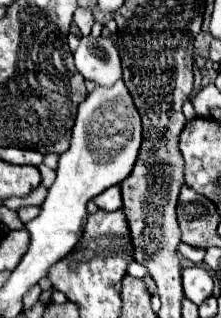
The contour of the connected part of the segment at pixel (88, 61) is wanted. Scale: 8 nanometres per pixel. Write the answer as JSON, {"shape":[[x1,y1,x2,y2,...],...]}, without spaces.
{"shape":[[92,35,80,37,80,45,74,53,74,63,82,77,94,81,96,85,110,87,122,79,120,51,112,39,96,39]]}

